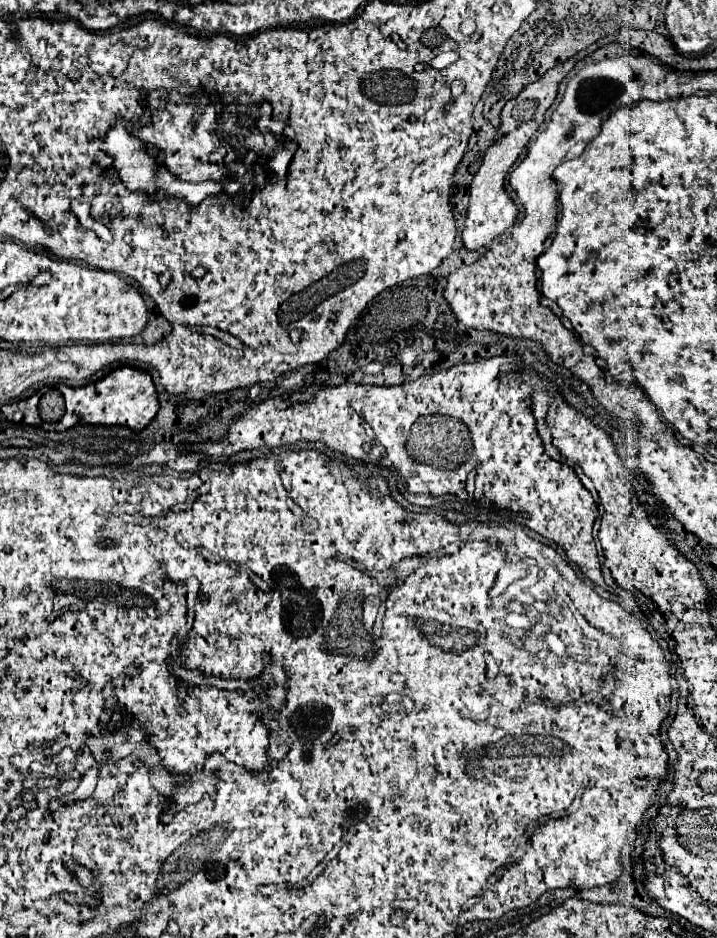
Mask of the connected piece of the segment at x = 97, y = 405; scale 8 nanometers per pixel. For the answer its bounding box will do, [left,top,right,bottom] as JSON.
[59,366,159,430]

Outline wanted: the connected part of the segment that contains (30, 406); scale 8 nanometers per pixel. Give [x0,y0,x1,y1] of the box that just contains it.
[1,392,43,426]

